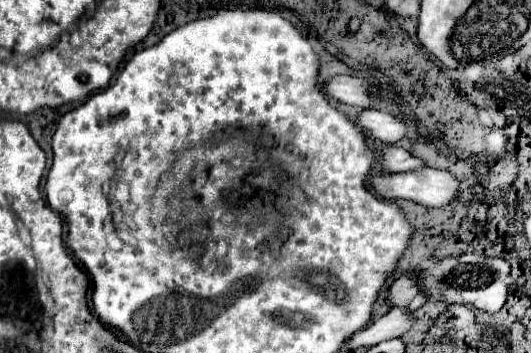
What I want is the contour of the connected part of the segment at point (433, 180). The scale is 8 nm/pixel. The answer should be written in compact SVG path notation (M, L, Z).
M415 169L411 173L373 175L373 189L387 199L411 199L427 207L445 207L459 195L459 179L451 171Z

